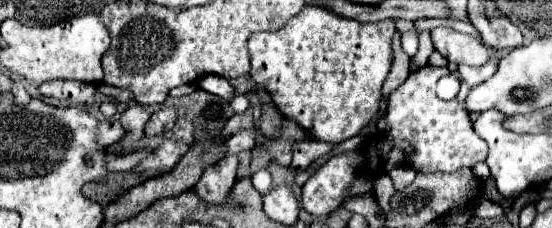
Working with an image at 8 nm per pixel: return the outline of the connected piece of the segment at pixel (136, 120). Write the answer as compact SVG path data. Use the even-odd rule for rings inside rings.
M140 104L130 106L130 108L126 108L122 112L120 124L124 126L126 134L116 144L116 152L128 154L128 152L132 152L132 150L138 148L138 142L144 136L144 126L146 126L148 118L150 118L150 112L144 106L140 106Z

